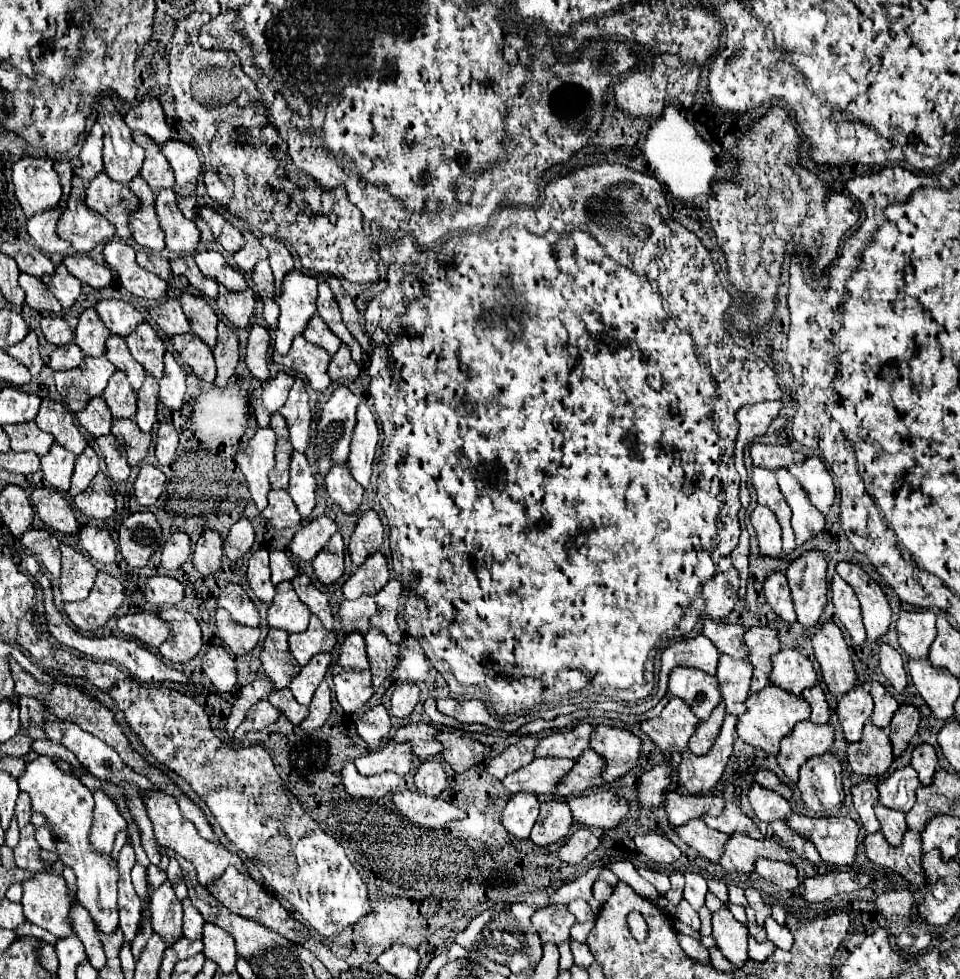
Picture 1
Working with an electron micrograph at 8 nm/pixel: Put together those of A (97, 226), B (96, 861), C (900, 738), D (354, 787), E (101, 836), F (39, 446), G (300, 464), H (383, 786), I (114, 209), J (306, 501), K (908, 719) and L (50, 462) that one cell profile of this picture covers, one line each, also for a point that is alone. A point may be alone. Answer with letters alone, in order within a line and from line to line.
A
B
C K
D H
E
F
G J
I
L

